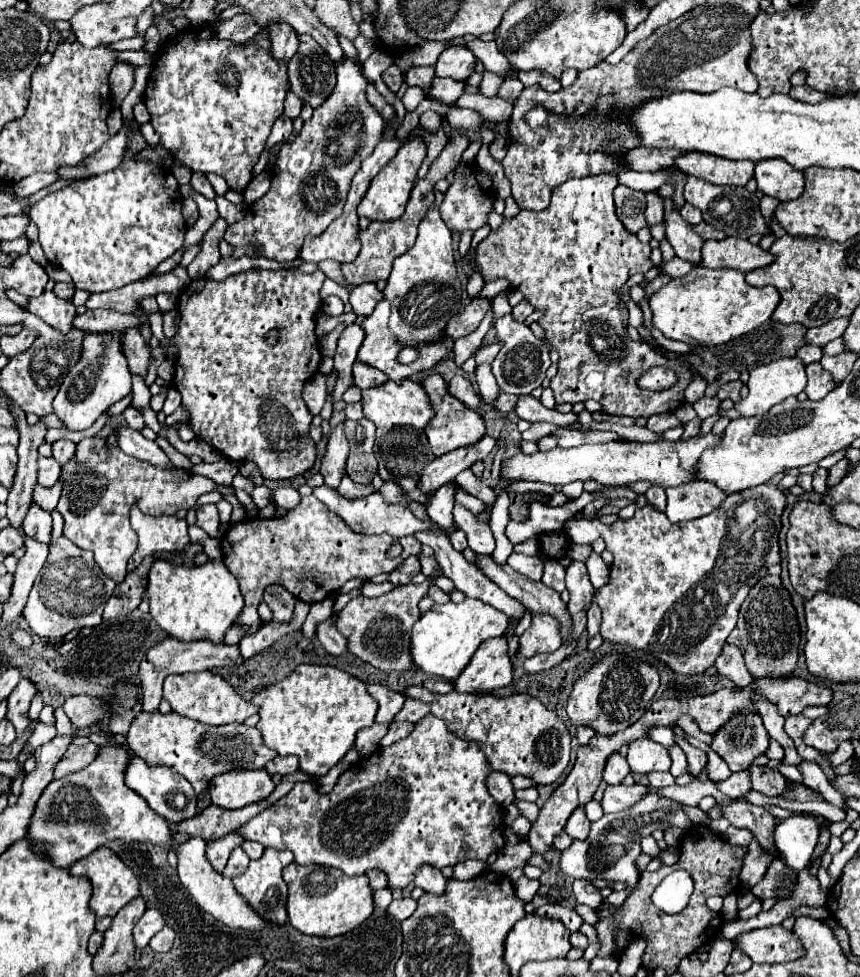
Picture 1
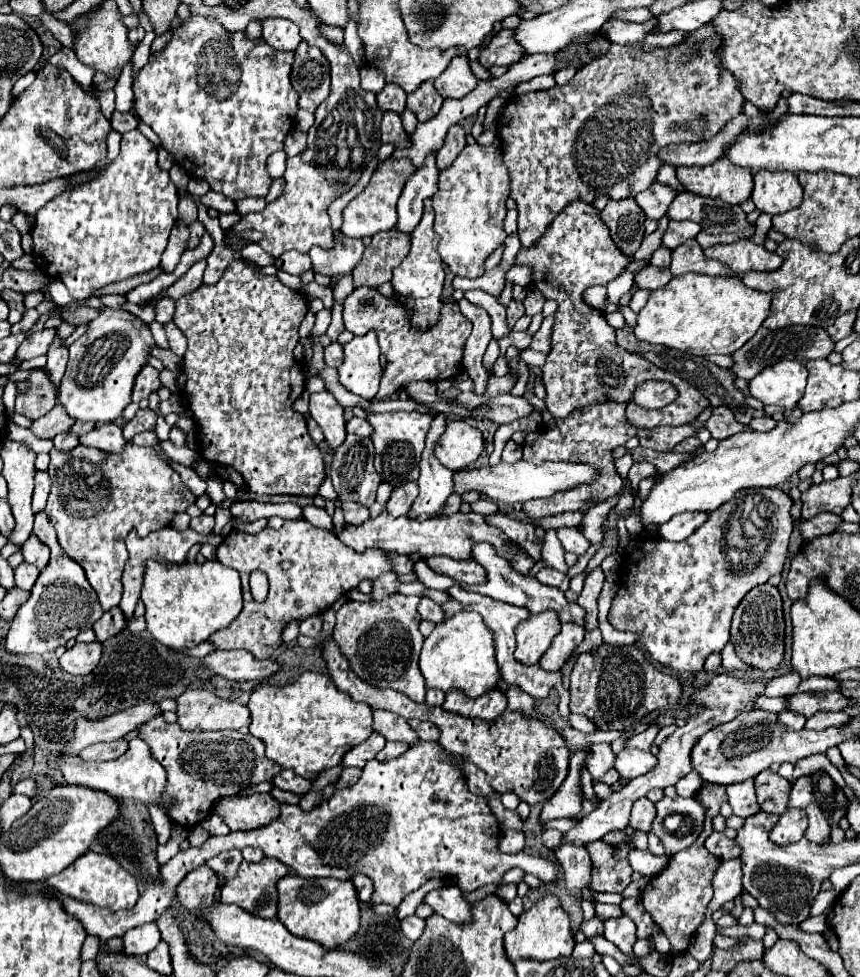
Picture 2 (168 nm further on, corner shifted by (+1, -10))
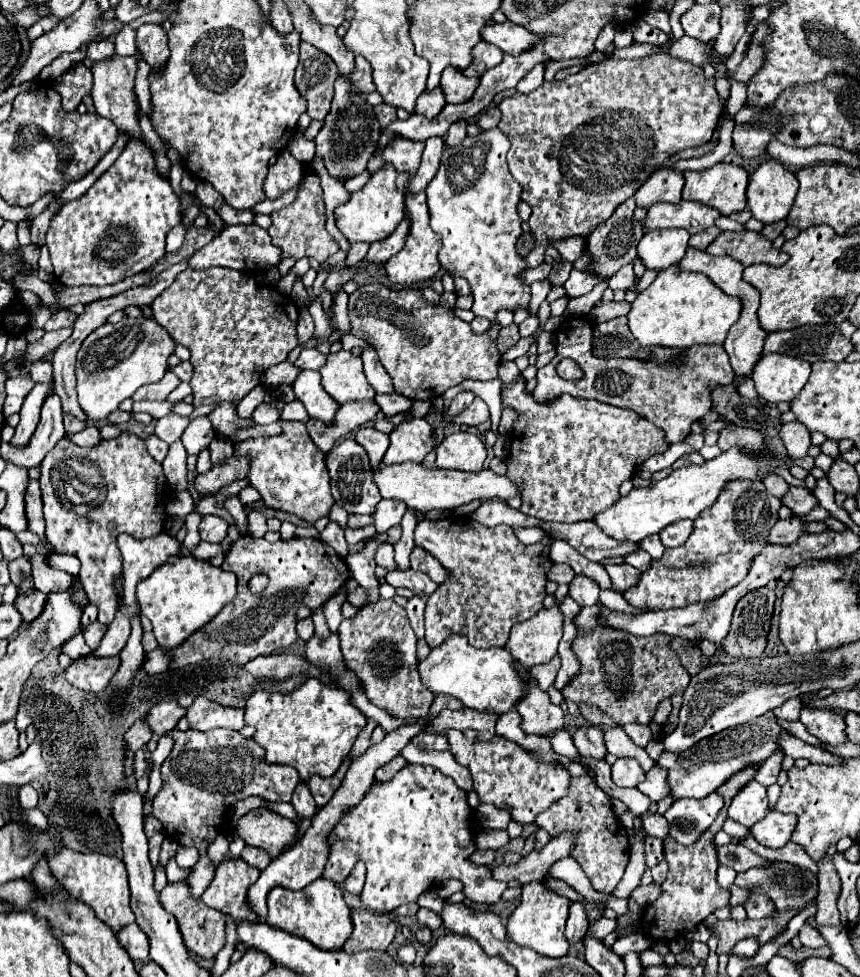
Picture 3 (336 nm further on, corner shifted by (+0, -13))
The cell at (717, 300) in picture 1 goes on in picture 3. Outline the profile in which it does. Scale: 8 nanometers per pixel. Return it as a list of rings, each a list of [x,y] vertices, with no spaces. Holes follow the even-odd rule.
[[[677,266],[659,272],[655,282],[639,292],[631,304],[629,330],[641,346],[693,348],[705,344],[725,344],[729,328],[739,320],[743,302],[737,296],[727,296],[707,276],[681,272]]]

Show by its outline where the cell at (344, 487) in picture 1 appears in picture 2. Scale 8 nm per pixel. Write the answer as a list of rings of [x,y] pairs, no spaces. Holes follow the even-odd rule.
[[[342,503],[340,505],[344,511],[344,519],[348,525],[360,525],[368,519],[368,509],[358,503]]]

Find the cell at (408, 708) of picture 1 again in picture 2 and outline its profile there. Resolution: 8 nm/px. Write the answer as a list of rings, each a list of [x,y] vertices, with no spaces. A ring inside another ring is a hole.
[[[410,719],[408,723],[410,723],[410,727],[416,731],[416,735],[418,735],[422,741],[438,741],[440,731],[438,731],[438,729],[436,729],[436,725],[432,725],[430,721]]]

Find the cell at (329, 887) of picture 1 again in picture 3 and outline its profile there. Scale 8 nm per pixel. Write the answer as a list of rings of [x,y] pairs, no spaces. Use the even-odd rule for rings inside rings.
[[[325,878],[313,880],[303,890],[285,890],[277,886],[273,888],[273,892],[269,892],[267,906],[269,906],[269,914],[265,918],[267,924],[281,928],[289,934],[297,934],[309,940],[311,944],[319,946],[321,950],[339,950],[353,930],[351,908],[345,904],[343,890],[335,882]]]

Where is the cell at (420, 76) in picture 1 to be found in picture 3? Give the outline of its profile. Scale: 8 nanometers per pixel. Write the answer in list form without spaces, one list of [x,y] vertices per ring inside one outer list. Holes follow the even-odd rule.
[[[433,88],[433,90],[425,90],[419,100],[417,100],[417,106],[415,106],[415,114],[423,114],[427,118],[433,118],[437,116],[445,106],[445,98],[443,98],[443,92],[441,88]]]

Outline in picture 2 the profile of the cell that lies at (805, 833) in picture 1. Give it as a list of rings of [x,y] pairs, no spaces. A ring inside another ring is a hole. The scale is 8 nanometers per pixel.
[[[788,809],[784,811],[776,825],[770,829],[770,837],[774,843],[794,843],[804,837],[808,827],[808,817],[804,809]]]

